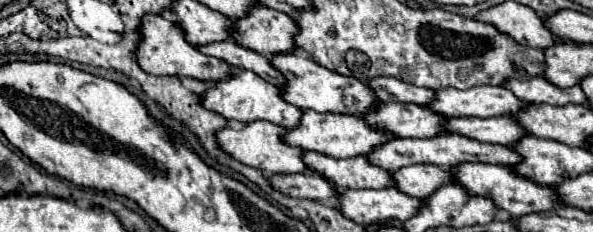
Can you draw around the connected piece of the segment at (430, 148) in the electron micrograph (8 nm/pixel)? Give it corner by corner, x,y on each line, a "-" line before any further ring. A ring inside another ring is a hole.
445,133
433,139
393,139
381,147
377,147
371,155
367,155
373,165
379,165
387,171
397,171
407,165
415,163
433,163
443,169
451,169
461,163
493,163
493,165
517,165
521,163
521,155
505,145
491,145
491,143
481,143
477,139
461,137
457,133

